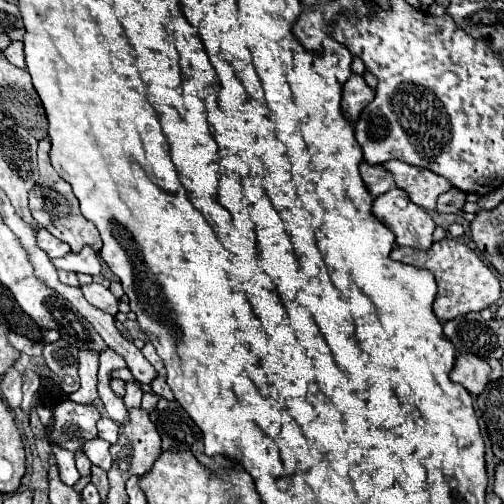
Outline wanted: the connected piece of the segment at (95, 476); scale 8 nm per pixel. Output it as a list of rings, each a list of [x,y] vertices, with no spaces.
[[[93,465],[93,469],[91,469],[91,481],[95,483],[95,487],[99,489],[101,499],[105,501],[107,491],[109,491],[109,485],[107,485],[107,473],[105,473],[105,471],[101,471],[99,467],[95,467],[95,465]]]

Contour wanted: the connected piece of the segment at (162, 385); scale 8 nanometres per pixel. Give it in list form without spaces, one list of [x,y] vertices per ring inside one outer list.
[[[157,375],[157,377],[151,381],[151,389],[153,389],[157,395],[165,397],[165,399],[173,399],[173,393],[171,393],[169,385],[165,383],[165,377],[163,377],[163,375]]]

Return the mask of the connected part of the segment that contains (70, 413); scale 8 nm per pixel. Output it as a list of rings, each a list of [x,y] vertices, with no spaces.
[[[65,399],[53,409],[53,423],[47,427],[47,437],[75,453],[83,447],[85,441],[97,435],[95,423],[99,421],[99,411],[95,405],[81,405],[71,399]]]

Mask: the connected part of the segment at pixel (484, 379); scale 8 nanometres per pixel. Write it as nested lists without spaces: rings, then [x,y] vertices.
[[[457,355],[455,367],[451,371],[451,381],[463,385],[469,393],[479,395],[489,383],[491,367],[477,355]]]

